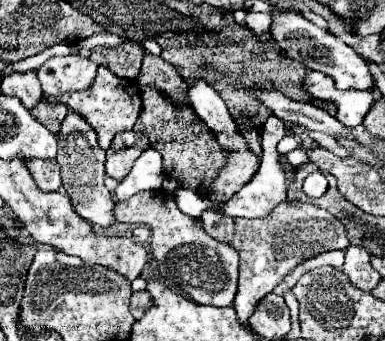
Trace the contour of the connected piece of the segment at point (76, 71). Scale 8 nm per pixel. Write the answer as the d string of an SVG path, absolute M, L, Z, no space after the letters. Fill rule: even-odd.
M78 54L54 56L46 60L38 70L38 80L46 96L62 96L66 92L84 90L96 76L96 64L90 58Z

